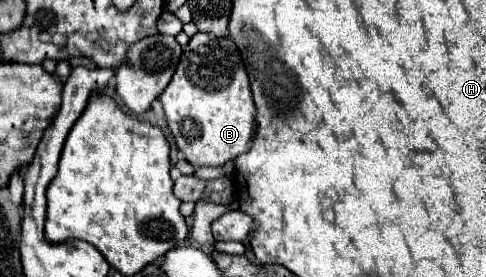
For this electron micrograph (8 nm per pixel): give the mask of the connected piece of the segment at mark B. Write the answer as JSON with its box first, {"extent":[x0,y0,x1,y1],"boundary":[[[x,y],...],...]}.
{"extent":[158,33,256,167],"boundary":[[[196,33],[184,47],[170,85],[158,97],[178,149],[196,167],[220,167],[252,147],[256,107],[244,61],[230,37]]]}

